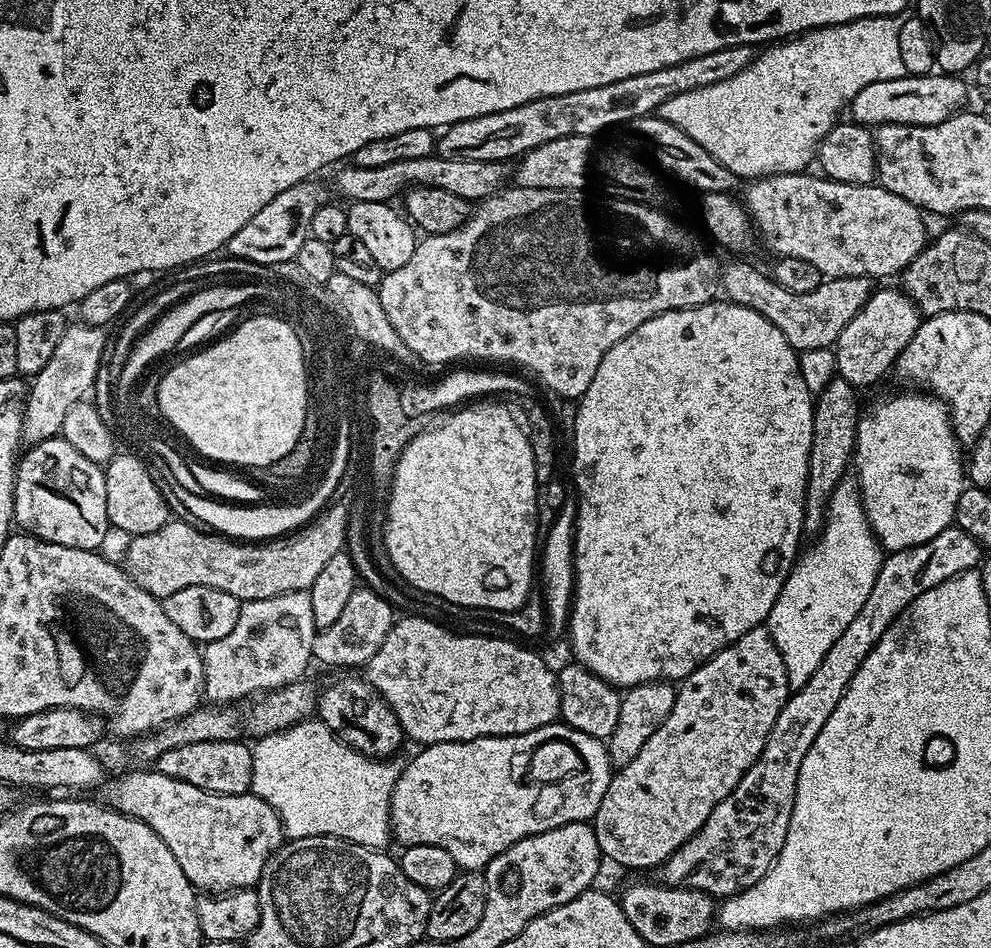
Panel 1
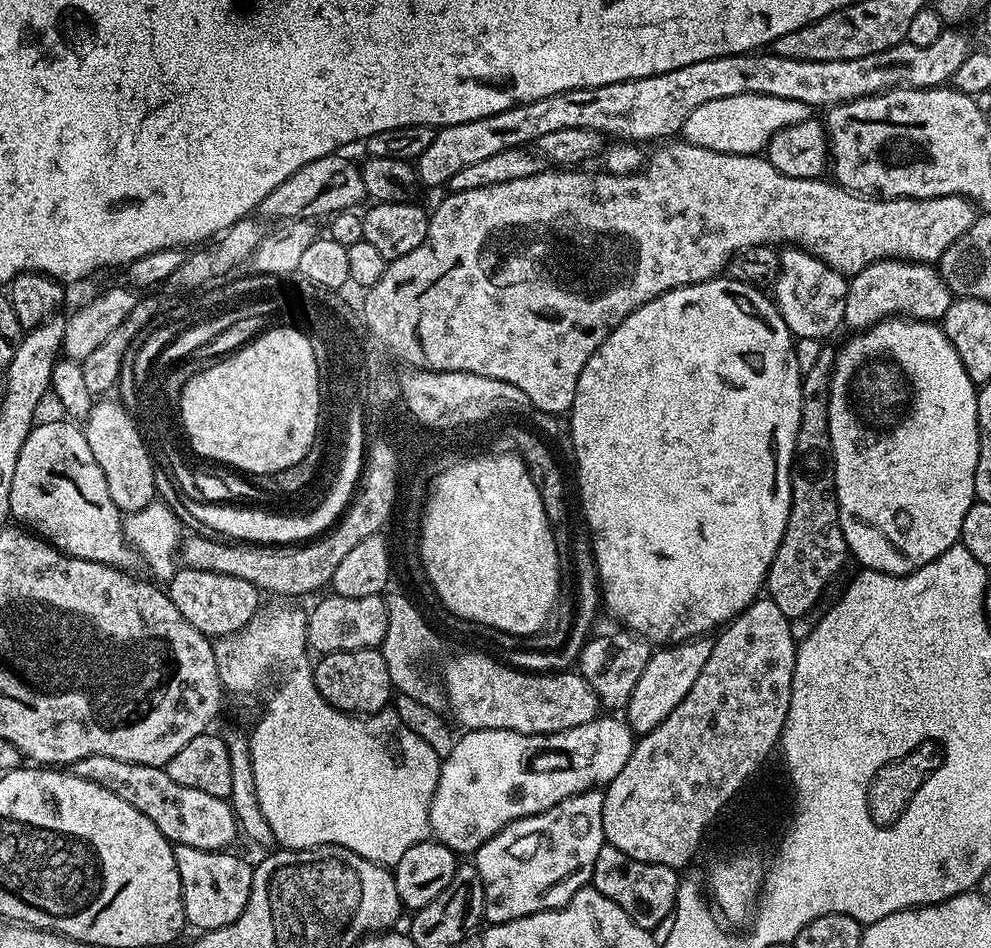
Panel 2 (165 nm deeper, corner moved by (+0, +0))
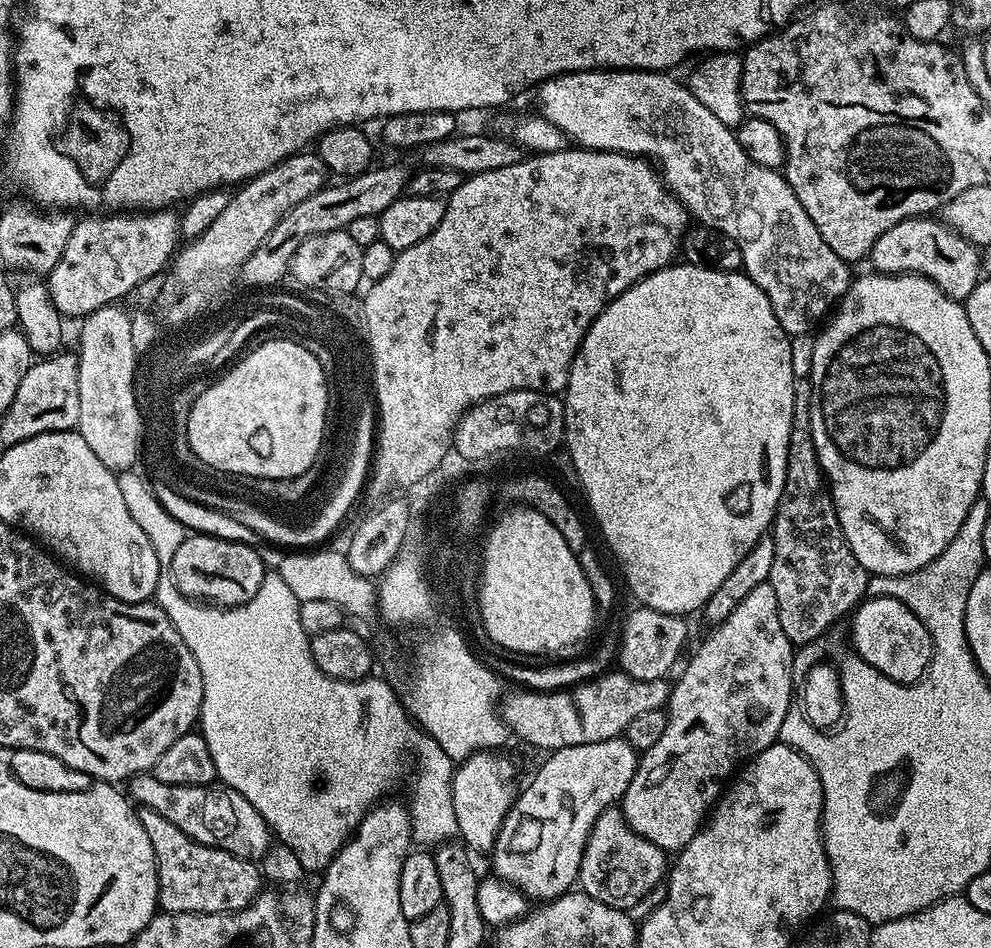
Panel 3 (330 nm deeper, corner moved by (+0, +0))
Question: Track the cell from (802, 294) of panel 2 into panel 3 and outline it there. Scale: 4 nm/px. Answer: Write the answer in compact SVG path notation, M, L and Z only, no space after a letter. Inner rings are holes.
M593 68L590 72L564 72L561 76L552 76L539 85L538 92L540 92L539 115L545 116L554 126L558 126L558 130L565 132L573 145L593 148L596 152L621 152L627 156L643 156L652 162L660 160L658 171L668 191L680 199L680 203L687 208L689 217L693 221L699 222L705 229L725 232L730 238L734 238L734 242L738 242L738 250L742 250L742 258L744 259L743 271L760 287L762 294L766 294L766 298L774 310L774 318L778 318L778 322L789 337L811 333L812 327L816 323L819 325L833 311L834 306L839 305L840 301L844 299L850 283L849 261L838 258L838 254L834 254L834 250L830 250L830 246L826 246L826 242L822 242L822 234L818 234L818 226L814 226L814 222L810 222L810 214L806 214L806 210L802 210L802 202L798 202L794 190L790 190L788 181L784 179L783 175L777 169L758 166L758 162L746 158L746 150L742 150L742 146L738 146L735 131L729 125L718 122L718 118L714 118L714 114L710 114L710 110L706 110L706 106L702 106L702 102L698 102L698 98L694 98L687 83L680 81L679 84L672 77L672 74L664 70Z

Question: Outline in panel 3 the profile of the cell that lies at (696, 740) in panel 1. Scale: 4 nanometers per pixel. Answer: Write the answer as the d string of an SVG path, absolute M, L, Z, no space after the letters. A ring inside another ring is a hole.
M772 584L754 586L754 590L738 602L734 614L709 632L712 633L689 658L680 681L671 685L666 705L666 730L662 730L662 738L658 738L654 746L643 749L640 765L622 798L622 811L628 825L665 854L679 853L687 846L690 838L704 827L737 769L779 741L782 722L786 722L788 709L794 704L794 645L786 638L786 630L782 630L778 598Z

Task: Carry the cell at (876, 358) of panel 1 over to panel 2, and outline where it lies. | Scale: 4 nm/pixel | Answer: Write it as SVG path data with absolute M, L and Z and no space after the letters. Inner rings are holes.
M879 260L848 280L844 324L852 330L867 330L889 318L943 321L954 297L939 271L919 260Z

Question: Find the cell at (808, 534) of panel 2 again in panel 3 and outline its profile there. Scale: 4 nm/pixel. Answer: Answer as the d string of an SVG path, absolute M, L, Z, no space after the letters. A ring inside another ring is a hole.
M797 379L794 386L790 442L786 450L786 482L782 486L782 498L776 507L776 516L772 519L770 529L774 542L774 566L770 566L768 583L774 586L774 594L778 598L778 618L782 622L782 630L786 630L786 638L790 638L794 646L816 644L819 636L831 624L838 623L844 615L847 617L865 599L870 579L870 574L862 566L862 562L854 558L842 534L836 508L832 505L832 494L828 491L824 472L818 462L818 450L814 446L814 434L810 426L811 405L811 379Z

